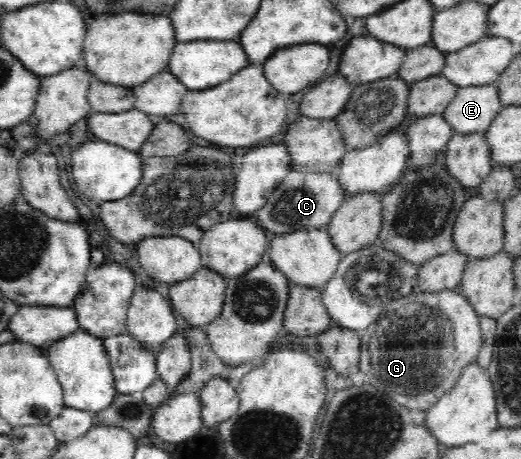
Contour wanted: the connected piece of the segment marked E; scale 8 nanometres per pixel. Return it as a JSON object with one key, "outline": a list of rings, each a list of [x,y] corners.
{"outline":[[[497,83],[460,87],[458,92],[453,96],[451,103],[447,106],[447,109],[445,109],[443,117],[451,125],[451,128],[453,128],[453,133],[479,133],[485,135],[493,119],[497,117],[503,108],[503,104],[499,100]]]}

